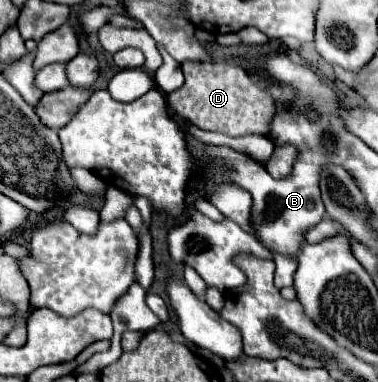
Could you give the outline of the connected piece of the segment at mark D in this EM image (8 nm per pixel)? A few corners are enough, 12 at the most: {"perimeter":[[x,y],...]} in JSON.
{"perimeter":[[182,64],[168,106],[202,130],[268,136],[274,100],[234,64]]}

